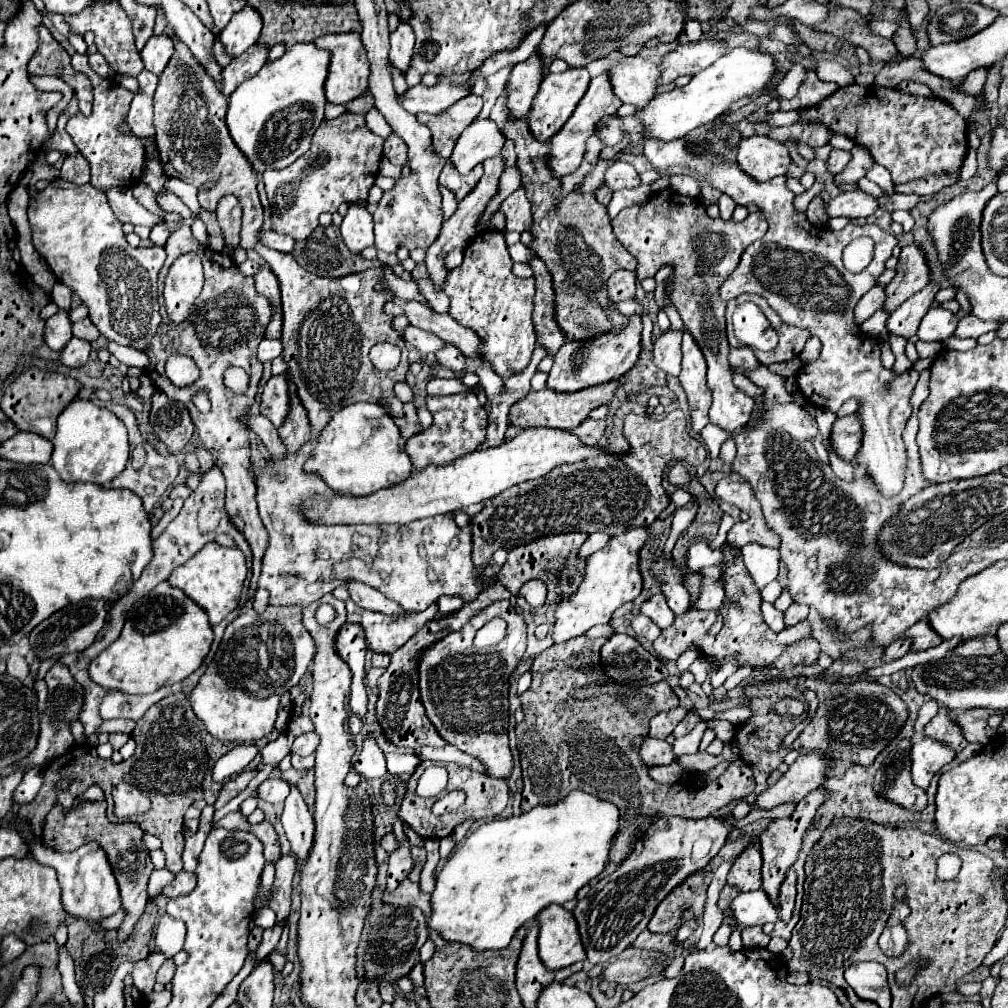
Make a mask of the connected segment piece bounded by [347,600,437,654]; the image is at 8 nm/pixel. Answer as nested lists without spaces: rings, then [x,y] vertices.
[[[347,600],[347,622],[359,624],[365,630],[367,646],[377,654],[393,654],[397,648],[401,648],[417,630],[421,630],[429,620],[433,620],[437,614],[437,604],[433,608],[427,608],[425,612],[409,612],[401,616],[401,620],[393,620],[393,616],[381,616],[377,612],[365,612],[363,608],[357,608],[351,600]]]

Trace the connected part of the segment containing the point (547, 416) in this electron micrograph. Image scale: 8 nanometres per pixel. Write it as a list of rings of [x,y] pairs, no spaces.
[[[621,380],[609,382],[609,384],[601,384],[601,388],[585,388],[585,392],[575,392],[569,396],[557,396],[557,392],[549,392],[549,388],[543,388],[539,392],[529,392],[525,398],[521,398],[517,404],[511,406],[509,410],[509,420],[515,428],[559,428],[559,430],[573,430],[577,428],[583,420],[587,420],[589,412],[601,404],[607,404],[615,390],[619,388]]]

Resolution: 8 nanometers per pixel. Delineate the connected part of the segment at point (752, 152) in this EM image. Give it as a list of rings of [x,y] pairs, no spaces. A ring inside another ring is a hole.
[[[751,136],[739,144],[737,150],[739,168],[757,182],[767,182],[775,176],[787,172],[789,150],[785,144],[779,144],[767,136]]]

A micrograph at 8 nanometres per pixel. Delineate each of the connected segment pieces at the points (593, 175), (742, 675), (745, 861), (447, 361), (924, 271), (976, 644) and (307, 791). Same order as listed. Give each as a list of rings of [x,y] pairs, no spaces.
[[[615,156],[609,160],[597,162],[597,166],[583,178],[583,182],[581,182],[581,192],[595,192],[595,190],[599,188],[599,180],[603,178],[603,172],[607,170],[609,164],[613,164],[617,159],[618,157]]]
[[[741,668],[741,670],[737,670],[735,674],[731,674],[731,676],[725,680],[725,684],[723,684],[723,686],[725,686],[727,690],[733,690],[737,684],[741,684],[745,678],[749,678],[751,670],[753,670],[753,668]]]
[[[751,840],[737,856],[729,870],[727,882],[743,890],[757,890],[761,886],[761,852],[757,840]]]
[[[451,344],[443,346],[441,350],[437,350],[437,352],[435,352],[435,358],[437,358],[437,362],[439,362],[441,366],[451,368],[451,370],[457,372],[459,376],[461,376],[463,370],[465,370],[465,356],[461,354],[459,348],[455,348],[455,346],[451,346]]]
[[[915,244],[903,246],[895,278],[885,286],[885,302],[881,308],[893,312],[907,298],[925,288],[925,284],[929,284],[929,268],[925,264],[923,252]]]
[[[981,636],[981,638],[973,638],[973,640],[965,640],[961,642],[953,654],[957,656],[995,656],[1001,652],[999,640],[997,636]]]
[[[307,770],[307,772],[299,778],[299,782],[297,782],[297,788],[299,788],[301,794],[305,796],[305,802],[307,802],[309,808],[313,808],[313,804],[315,804],[315,784],[313,784],[313,780],[315,780],[313,770]]]

